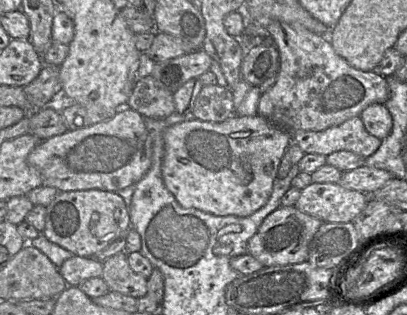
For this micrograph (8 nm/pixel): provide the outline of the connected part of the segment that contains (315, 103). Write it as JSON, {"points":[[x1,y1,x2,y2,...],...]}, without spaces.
{"points":[[260,17,259,21,252,21,252,22,257,22,261,27,263,27,269,32,269,34,274,40,275,46,279,50,280,68,277,74,277,80,269,90,267,90,265,93,261,95,258,103,258,114,263,116,273,125,285,129,290,133,294,133,295,131,298,130,322,131,330,127,338,126,343,122,345,122,346,120,349,120,353,117,360,116,362,111,371,104,374,103,385,104,385,102,389,98,389,88,388,88,387,80,384,76,376,73,375,71,361,71,352,67,345,59,343,59,335,52,330,40,327,37,315,34,314,32,310,31,309,29,307,29,306,27,298,23,286,23,268,17]]}

